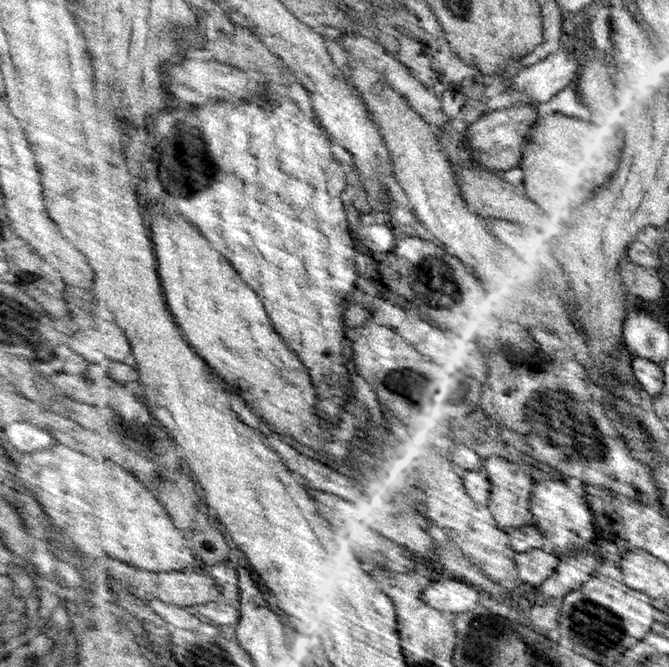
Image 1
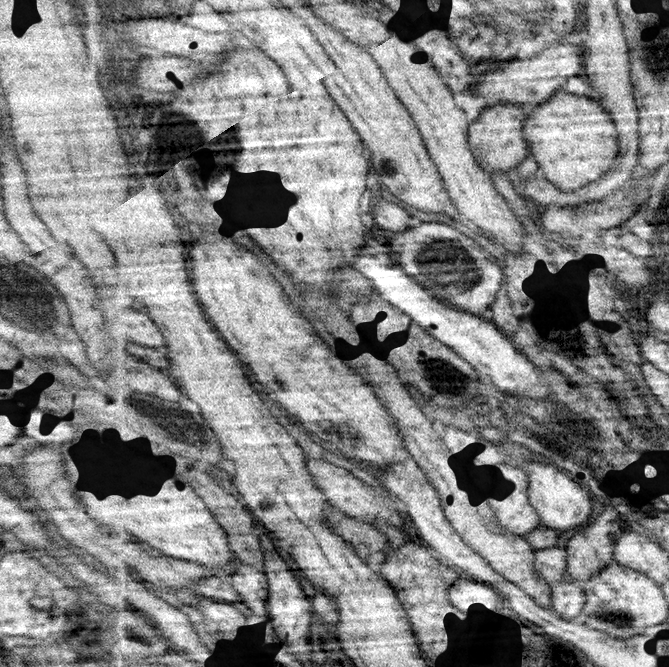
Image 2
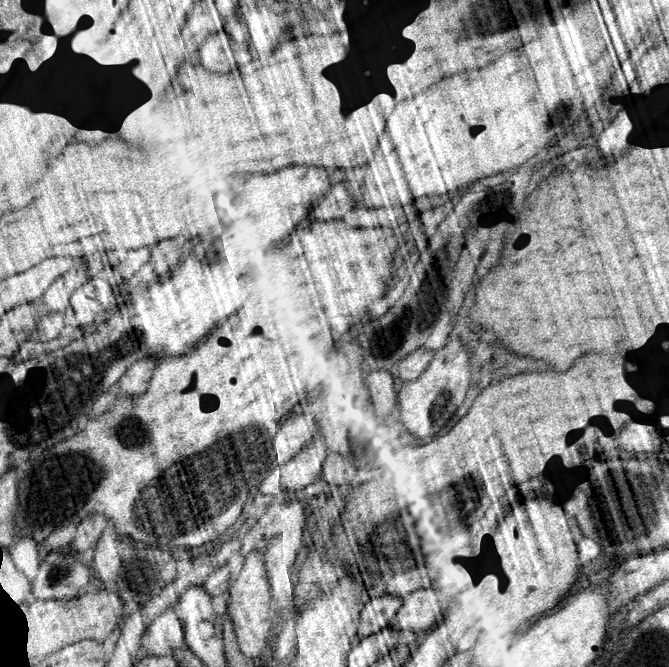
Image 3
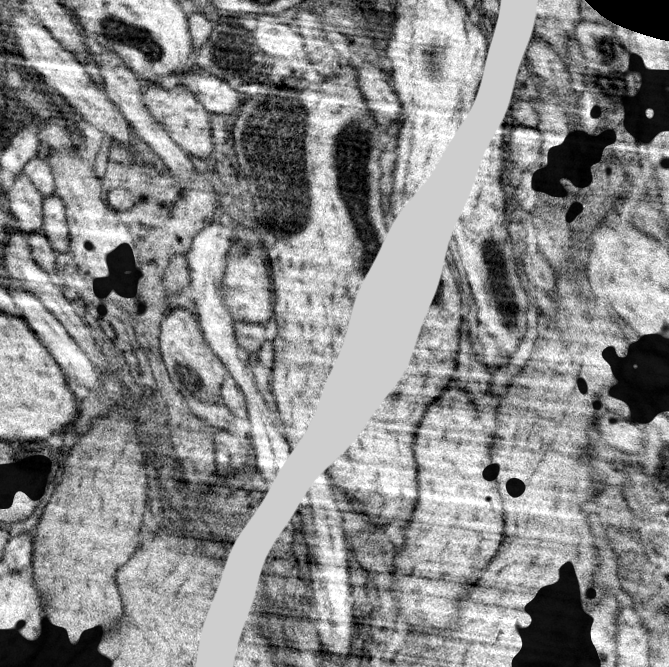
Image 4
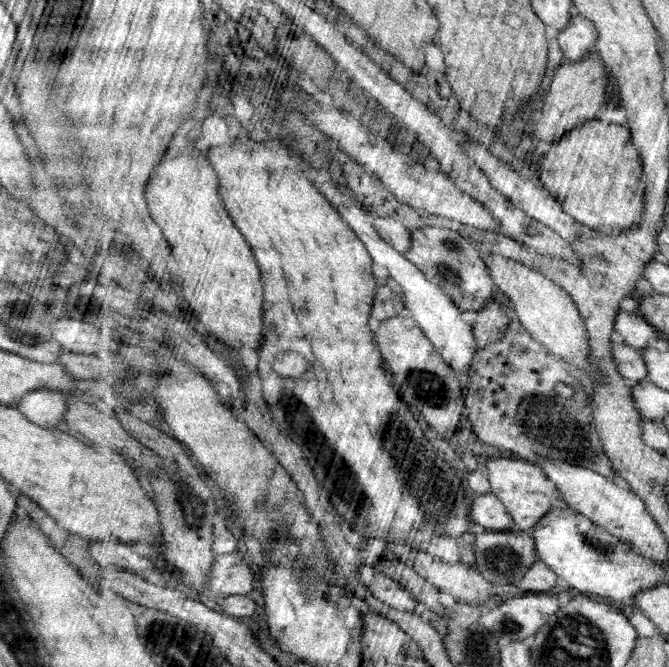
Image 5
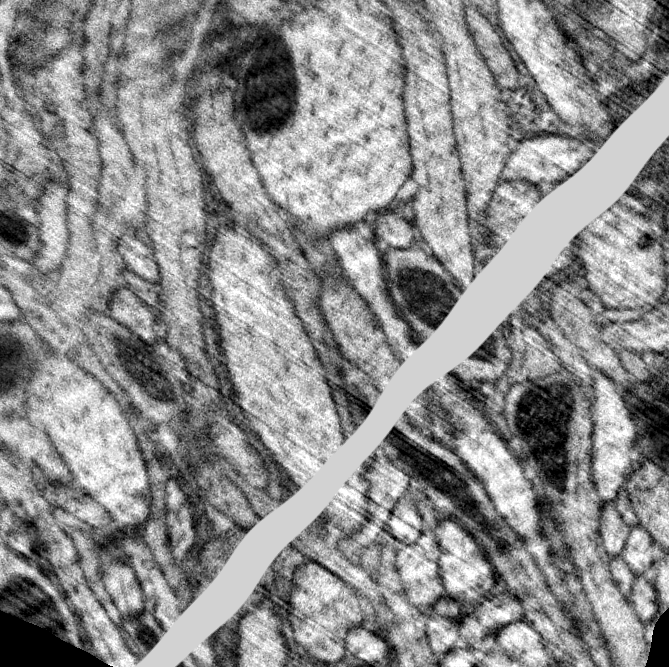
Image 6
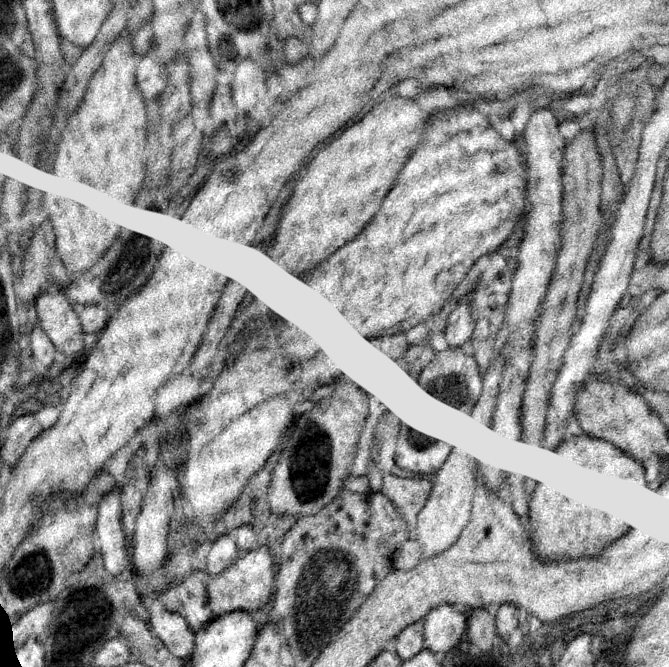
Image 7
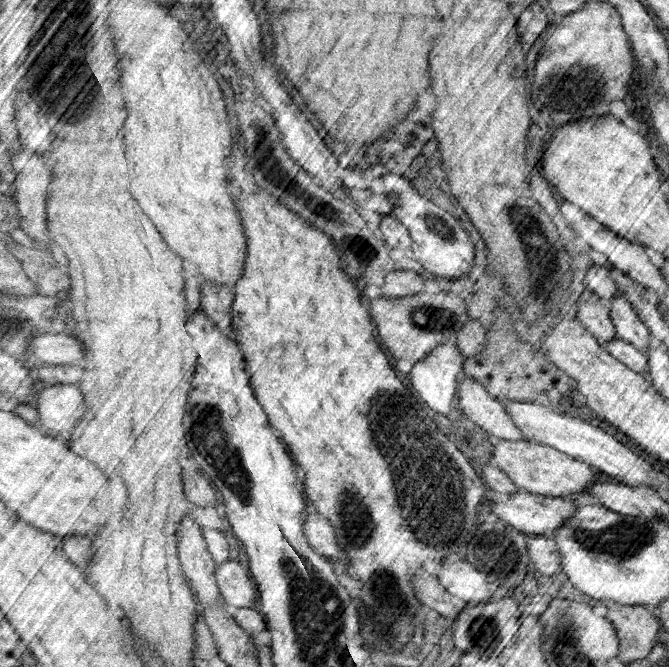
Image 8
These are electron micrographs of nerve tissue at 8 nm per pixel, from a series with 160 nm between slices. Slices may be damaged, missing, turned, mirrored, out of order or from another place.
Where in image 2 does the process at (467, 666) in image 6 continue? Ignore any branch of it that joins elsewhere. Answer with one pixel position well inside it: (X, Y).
(568, 598)

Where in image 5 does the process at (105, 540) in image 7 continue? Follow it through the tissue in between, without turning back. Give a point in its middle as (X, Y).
(388, 590)

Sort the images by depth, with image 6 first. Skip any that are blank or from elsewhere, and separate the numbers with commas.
6, 2, 1, 7, 5, 4, 8, 3

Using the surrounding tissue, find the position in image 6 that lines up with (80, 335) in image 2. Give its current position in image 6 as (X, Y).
(66, 228)

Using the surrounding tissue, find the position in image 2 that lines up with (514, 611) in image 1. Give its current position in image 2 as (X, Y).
(523, 610)

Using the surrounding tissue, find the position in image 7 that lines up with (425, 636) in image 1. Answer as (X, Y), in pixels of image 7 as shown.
(73, 550)

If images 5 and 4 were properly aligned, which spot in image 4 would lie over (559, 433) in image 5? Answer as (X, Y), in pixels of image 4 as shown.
(138, 160)

